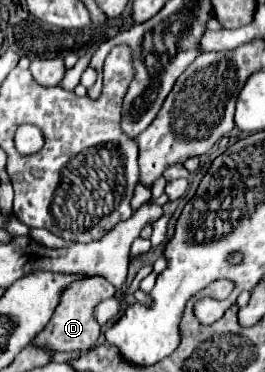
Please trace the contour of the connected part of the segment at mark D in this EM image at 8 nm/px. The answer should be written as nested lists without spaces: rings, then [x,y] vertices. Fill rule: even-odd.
[[[88,277],[84,281],[76,281],[62,293],[62,299],[60,299],[50,323],[42,329],[42,333],[38,333],[34,343],[52,347],[56,351],[74,351],[74,349],[86,351],[86,349],[94,347],[100,337],[100,325],[94,317],[94,309],[104,299],[110,299],[114,293],[116,293],[116,287],[110,285],[110,281],[106,281],[104,277]]]

